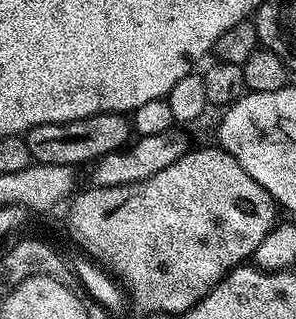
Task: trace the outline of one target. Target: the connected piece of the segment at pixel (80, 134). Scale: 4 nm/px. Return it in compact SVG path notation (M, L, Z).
M99 113L86 119L74 119L66 123L42 123L23 134L26 147L37 165L70 165L81 167L94 163L99 157L125 148L133 136L131 120L122 113Z

